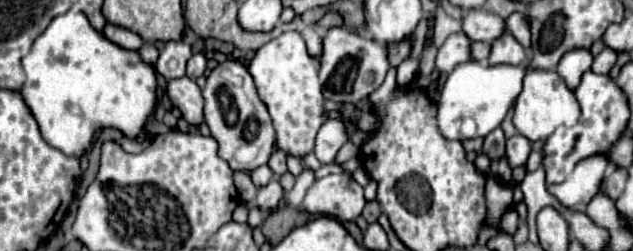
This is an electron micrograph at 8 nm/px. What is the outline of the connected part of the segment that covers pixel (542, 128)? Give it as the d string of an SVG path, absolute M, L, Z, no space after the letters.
M530 68L524 76L524 88L514 102L514 126L518 134L526 136L528 140L546 140L560 124L576 124L580 118L580 106L576 104L574 92L560 80L556 72Z

